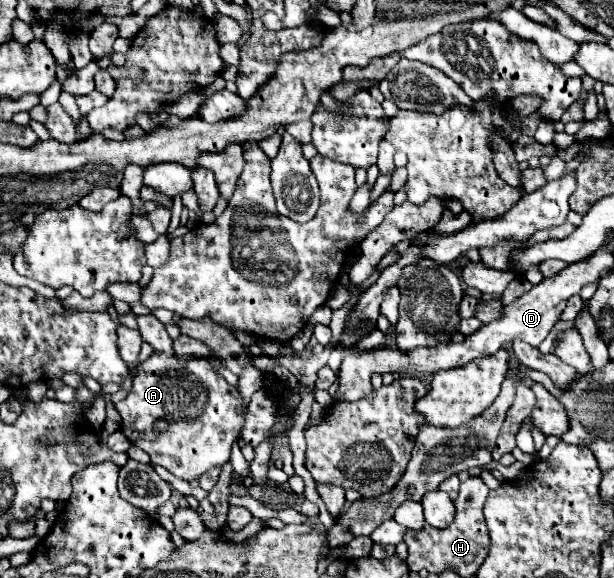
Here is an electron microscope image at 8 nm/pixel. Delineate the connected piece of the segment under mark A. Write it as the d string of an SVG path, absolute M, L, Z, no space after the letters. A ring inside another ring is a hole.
M138 316L138 330L144 342L154 348L154 354L140 364L130 394L116 404L122 416L120 430L130 444L142 448L154 464L164 466L186 482L198 480L208 468L222 466L230 458L232 442L244 424L244 416L238 416L242 400L236 386L228 384L206 358L178 362L164 324L154 316ZM158 418L168 422L166 432L154 430L154 420Z

